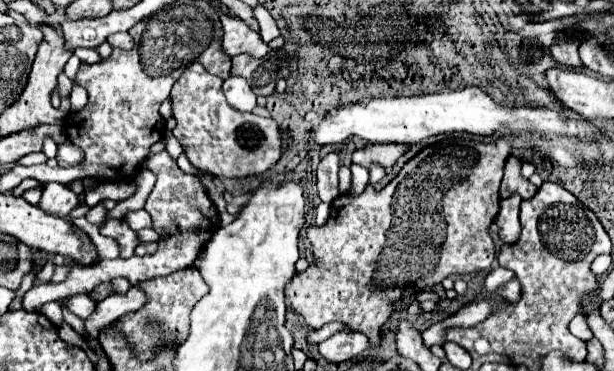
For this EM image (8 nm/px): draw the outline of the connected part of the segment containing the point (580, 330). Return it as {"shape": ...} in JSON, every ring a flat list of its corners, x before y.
{"shape":[[577,314,569,324,569,330,574,332,576,336,582,336,586,340,593,337,592,331,589,329,585,317,582,314]]}

